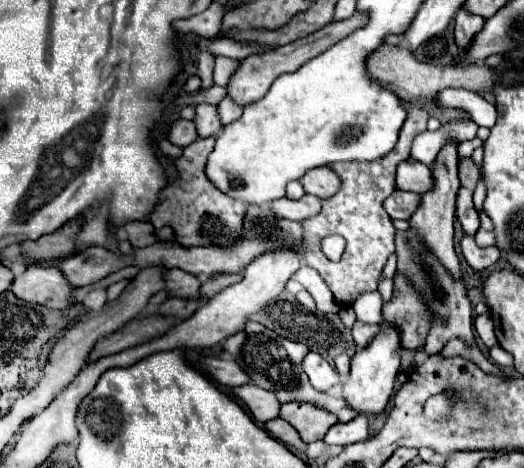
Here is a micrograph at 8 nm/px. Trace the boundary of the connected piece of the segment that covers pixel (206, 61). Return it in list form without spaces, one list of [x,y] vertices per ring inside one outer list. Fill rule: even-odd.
[[[202,52],[200,62],[198,62],[198,76],[202,78],[204,88],[212,86],[212,68],[214,68],[214,56],[208,52]]]

